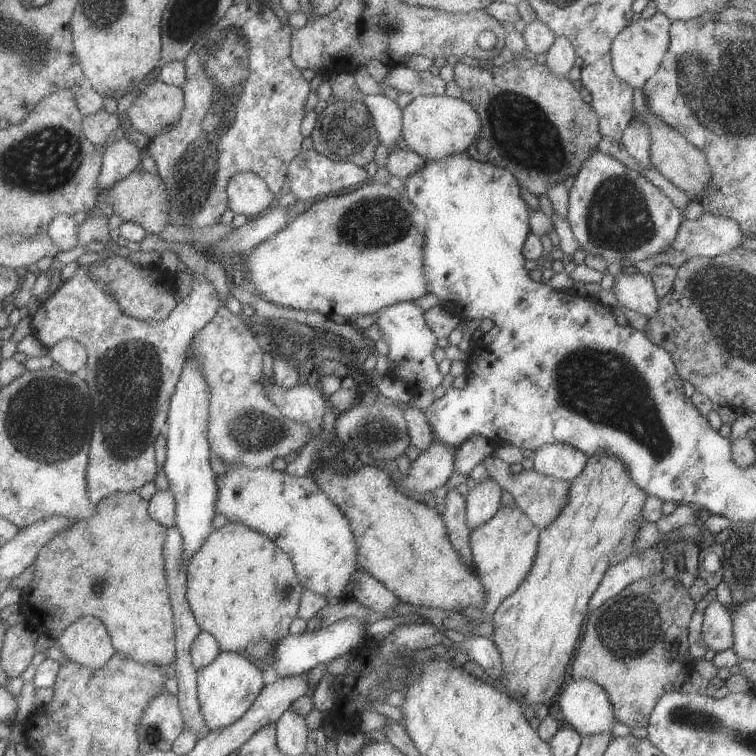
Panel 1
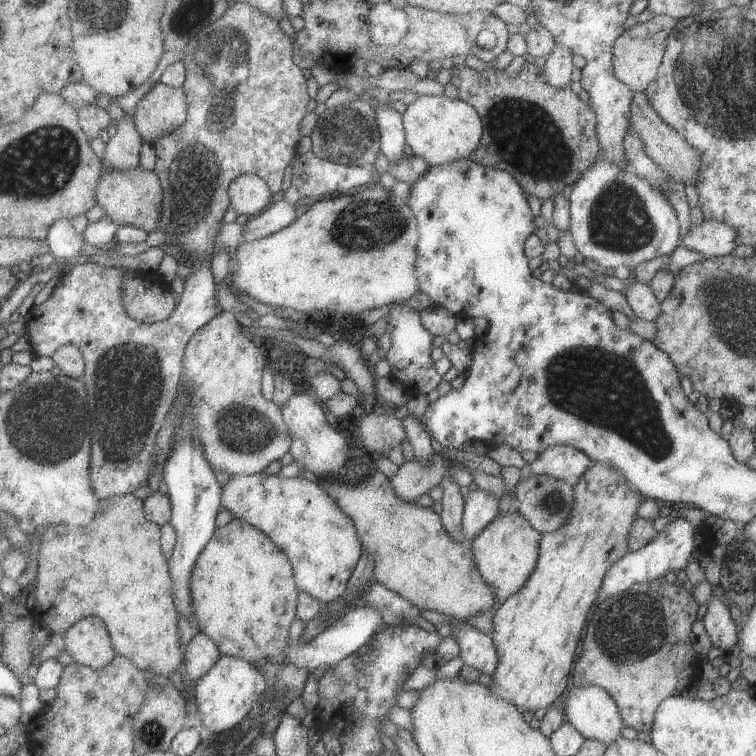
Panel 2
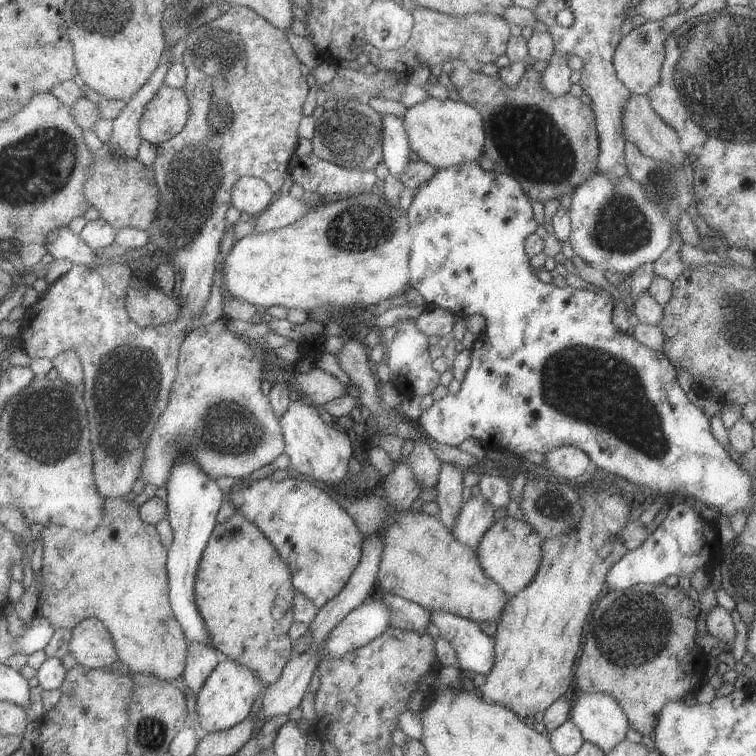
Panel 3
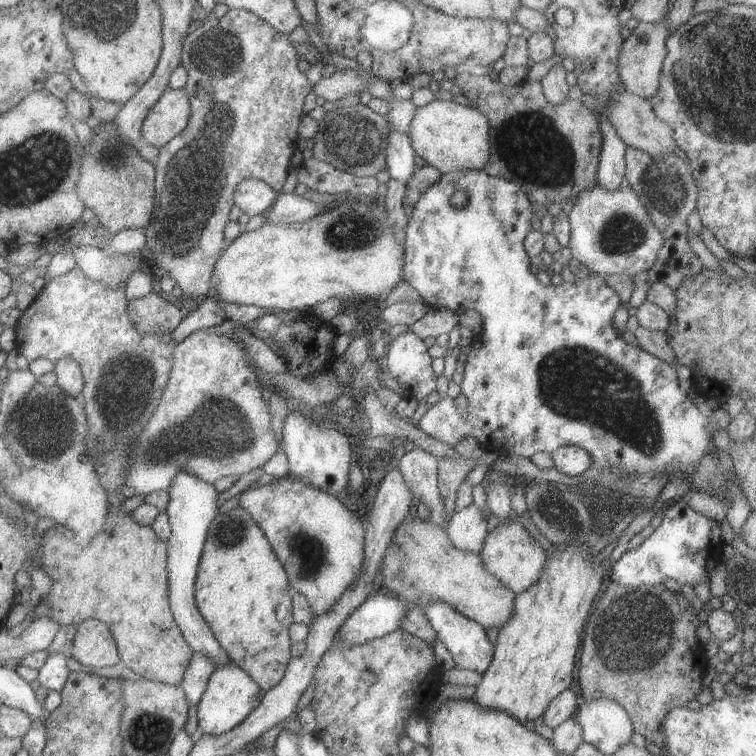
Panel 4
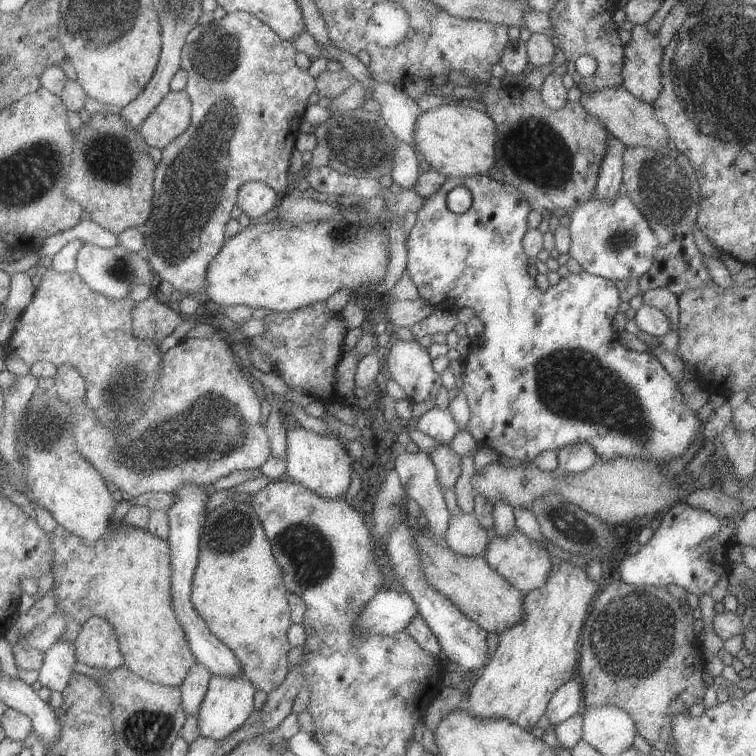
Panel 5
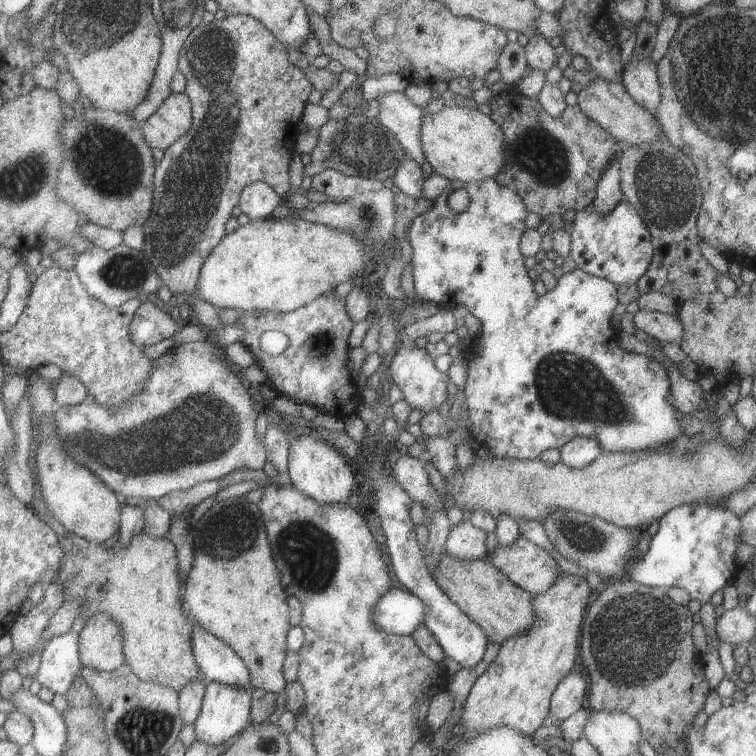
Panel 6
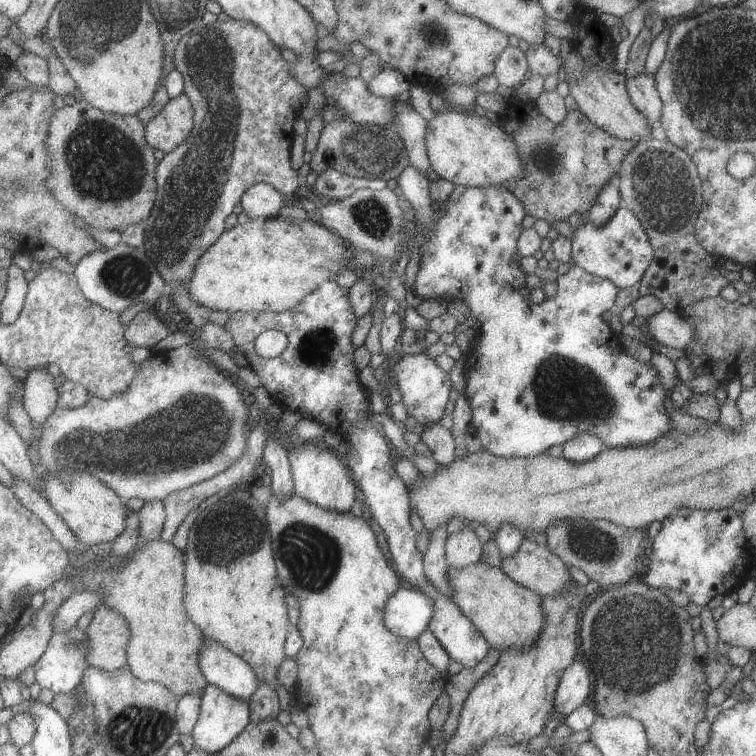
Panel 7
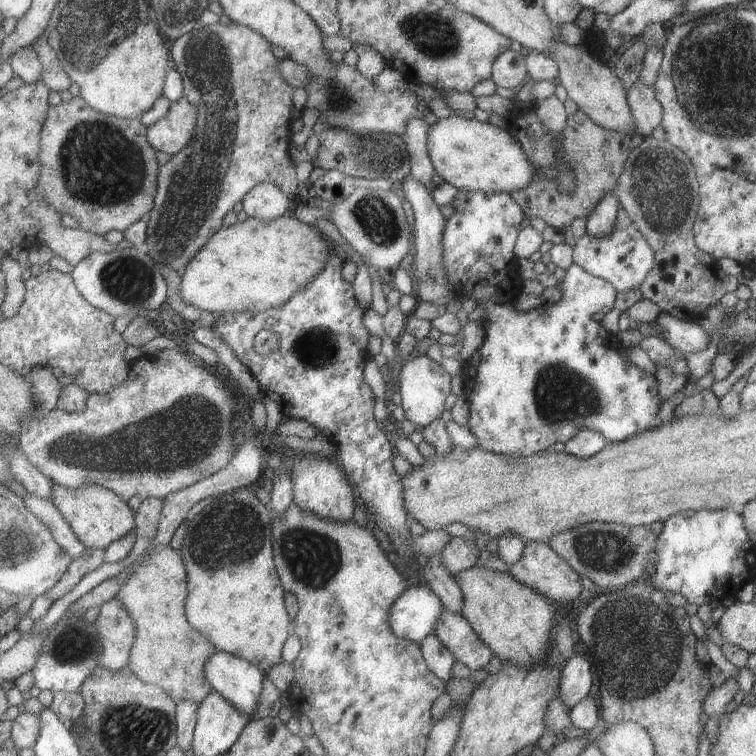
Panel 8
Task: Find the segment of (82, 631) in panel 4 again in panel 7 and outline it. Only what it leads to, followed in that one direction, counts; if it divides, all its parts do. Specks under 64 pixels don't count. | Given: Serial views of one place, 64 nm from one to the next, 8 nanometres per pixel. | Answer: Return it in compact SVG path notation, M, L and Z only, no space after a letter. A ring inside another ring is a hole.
M100 604L85 633L89 642L85 658L90 667L113 671L127 663L130 631L123 615Z

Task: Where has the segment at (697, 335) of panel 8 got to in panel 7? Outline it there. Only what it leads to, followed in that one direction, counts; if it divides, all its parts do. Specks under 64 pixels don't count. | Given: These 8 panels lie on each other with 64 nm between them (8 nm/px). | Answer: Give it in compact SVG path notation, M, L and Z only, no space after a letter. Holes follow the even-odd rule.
M664 309L652 318L642 318L636 315L631 324L634 326L648 326L648 334L651 340L658 342L660 347L670 346L685 350L685 346L694 340L694 329L686 322L680 313Z

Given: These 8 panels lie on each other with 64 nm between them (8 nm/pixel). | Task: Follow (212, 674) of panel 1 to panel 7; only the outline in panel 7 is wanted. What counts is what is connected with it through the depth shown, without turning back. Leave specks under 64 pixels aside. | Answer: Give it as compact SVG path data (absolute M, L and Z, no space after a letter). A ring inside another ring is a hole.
M208 683L201 696L201 711L192 732L194 746L216 754L230 744L251 723L249 714L249 704L244 699L233 697L218 686Z

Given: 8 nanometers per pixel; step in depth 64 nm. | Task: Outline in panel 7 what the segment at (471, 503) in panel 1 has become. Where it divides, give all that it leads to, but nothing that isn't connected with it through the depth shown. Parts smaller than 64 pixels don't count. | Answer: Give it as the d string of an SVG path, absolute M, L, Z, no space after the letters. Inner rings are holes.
M466 523L463 529L448 535L445 544L447 563L454 568L462 568L480 561L482 545L476 532Z

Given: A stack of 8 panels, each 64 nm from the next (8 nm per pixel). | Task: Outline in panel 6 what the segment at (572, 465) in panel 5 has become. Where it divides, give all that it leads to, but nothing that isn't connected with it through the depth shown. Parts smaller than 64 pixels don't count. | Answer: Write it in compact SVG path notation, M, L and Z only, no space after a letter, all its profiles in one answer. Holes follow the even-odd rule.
M574 437L566 444L563 444L560 451L560 460L567 467L581 469L594 462L604 450L594 439Z

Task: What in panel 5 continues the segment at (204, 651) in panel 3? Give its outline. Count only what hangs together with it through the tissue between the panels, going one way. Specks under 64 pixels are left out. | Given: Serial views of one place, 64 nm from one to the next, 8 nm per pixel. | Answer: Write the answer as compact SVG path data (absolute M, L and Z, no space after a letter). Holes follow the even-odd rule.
M197 662L192 670L188 671L184 682L179 686L182 697L182 708L188 715L198 714L198 709L204 700L204 695L208 690L211 672L206 666Z

